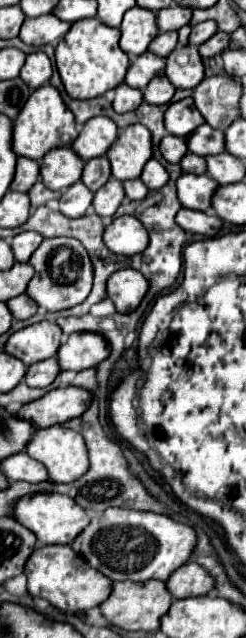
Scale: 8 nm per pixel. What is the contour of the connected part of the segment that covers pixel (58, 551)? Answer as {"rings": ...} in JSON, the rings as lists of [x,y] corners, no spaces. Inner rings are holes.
{"rings":[[[67,544],[37,548],[25,564],[25,576],[27,576],[29,594],[33,598],[45,598],[63,612],[83,612],[95,608],[111,594],[111,580],[105,580],[101,572],[93,570]]]}

